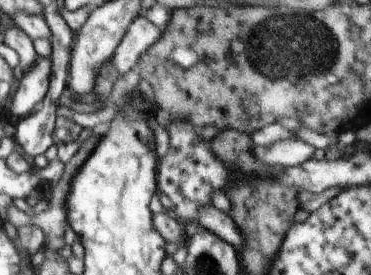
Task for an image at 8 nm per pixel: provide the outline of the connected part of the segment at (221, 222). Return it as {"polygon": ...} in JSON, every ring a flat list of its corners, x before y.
{"polygon":[[209,204,200,208,196,219,201,227,215,233,221,237,221,240,226,240,234,247,243,246,243,238,229,214,223,213]]}

